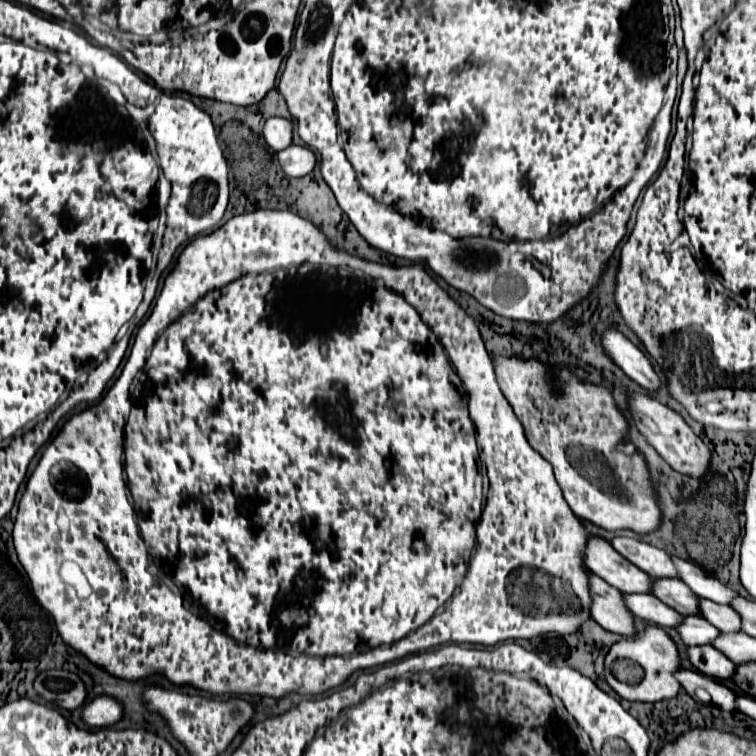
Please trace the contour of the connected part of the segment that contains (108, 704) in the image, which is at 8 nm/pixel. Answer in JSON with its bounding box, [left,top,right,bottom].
[82,697,122,727]

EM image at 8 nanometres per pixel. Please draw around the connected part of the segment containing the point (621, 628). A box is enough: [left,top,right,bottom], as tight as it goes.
[588,575,632,635]

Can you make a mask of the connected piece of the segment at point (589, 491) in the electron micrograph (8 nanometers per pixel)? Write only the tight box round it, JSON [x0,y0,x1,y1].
[494,359,660,533]

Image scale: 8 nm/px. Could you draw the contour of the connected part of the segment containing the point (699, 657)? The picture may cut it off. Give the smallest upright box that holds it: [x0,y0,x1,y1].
[688,645,736,679]

